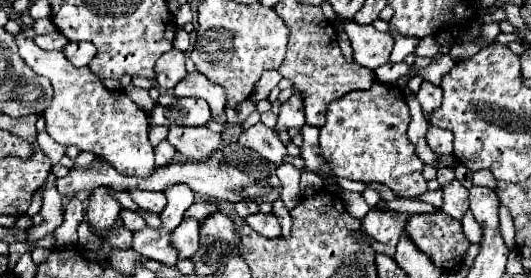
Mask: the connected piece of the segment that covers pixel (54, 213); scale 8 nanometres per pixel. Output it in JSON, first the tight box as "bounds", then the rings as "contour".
{"bounds":[28,186,62,242],"contour":[[[54,186],[46,188],[40,214],[42,214],[44,222],[40,226],[32,226],[32,232],[28,234],[28,242],[36,242],[38,238],[52,234],[54,228],[58,228],[62,224],[62,196],[56,192]]]}

